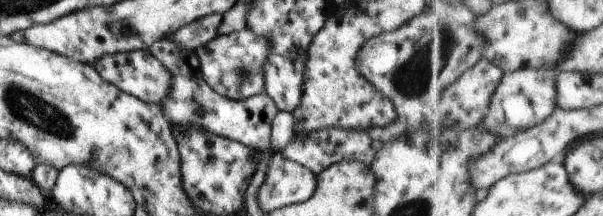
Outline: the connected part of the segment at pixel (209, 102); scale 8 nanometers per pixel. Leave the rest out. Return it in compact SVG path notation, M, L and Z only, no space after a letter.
M167 37L154 42L149 51L172 74L170 92L162 102L162 109L172 129L178 128L178 132L186 132L190 128L204 128L210 134L238 141L254 151L266 152L271 148L271 124L280 111L268 93L264 92L239 101L220 96L204 80L199 59L193 56L189 49L178 46Z

